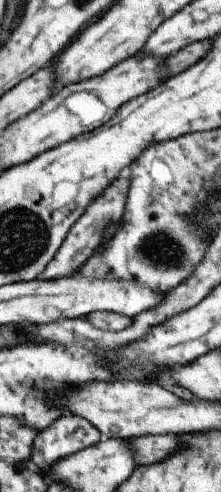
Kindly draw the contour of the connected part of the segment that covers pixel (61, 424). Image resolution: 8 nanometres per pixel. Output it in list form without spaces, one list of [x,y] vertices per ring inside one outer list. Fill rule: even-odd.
[[[61,414],[34,437],[27,466],[41,473],[58,459],[99,441],[100,433],[88,421],[73,414]]]

